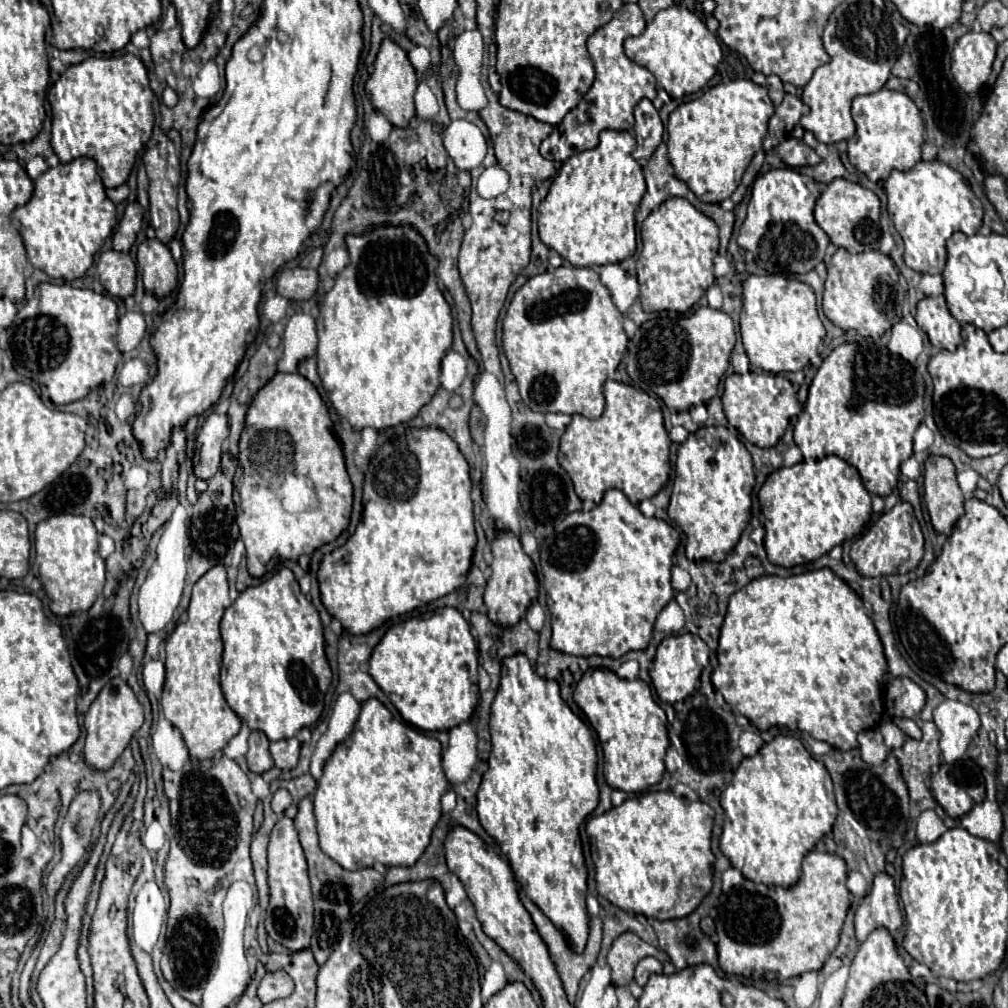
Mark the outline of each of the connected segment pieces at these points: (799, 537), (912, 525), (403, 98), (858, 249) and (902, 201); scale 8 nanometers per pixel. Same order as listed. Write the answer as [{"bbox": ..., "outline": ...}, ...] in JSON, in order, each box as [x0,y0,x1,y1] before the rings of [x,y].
[{"bbox":[758,455,872,567],"outline":[[[836,455],[780,467],[764,481],[758,503],[764,515],[764,547],[768,561],[780,567],[810,563],[834,545],[856,537],[870,521],[872,503],[858,471]]]},{"bbox":[850,501,924,577],"outline":[[[898,501],[890,511],[884,511],[878,521],[852,543],[850,559],[856,565],[856,571],[864,577],[880,577],[894,573],[908,573],[918,567],[924,555],[924,535],[914,517],[912,505]]]},{"bbox":[366,37,418,125],"outline":[[[384,37],[380,51],[376,55],[376,61],[374,61],[374,73],[366,81],[366,93],[368,93],[374,109],[384,113],[392,125],[408,125],[410,119],[416,115],[416,111],[414,111],[416,85],[418,85],[418,77],[416,77],[416,71],[410,63],[406,51],[392,37]]]},{"bbox":[814,179,880,253],"outline":[[[836,179],[818,197],[814,217],[816,217],[816,223],[826,231],[826,235],[830,237],[830,241],[836,247],[844,247],[850,253],[862,253],[862,251],[878,249],[880,201],[878,201],[874,191],[864,189],[862,185],[846,181],[846,179]]]},{"bbox":[886,161,982,273],"outline":[[[918,161],[910,171],[892,171],[886,185],[888,215],[904,241],[904,263],[918,273],[942,273],[946,267],[946,241],[954,231],[974,235],[982,227],[982,203],[968,181],[950,165]]]}]

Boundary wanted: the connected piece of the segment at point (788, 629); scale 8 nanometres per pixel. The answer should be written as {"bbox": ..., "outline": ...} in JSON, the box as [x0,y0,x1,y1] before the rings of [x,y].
{"bbox":[711,567,886,751],"outline":[[[828,567],[808,571],[808,573],[802,573],[802,575],[790,575],[786,579],[782,579],[778,575],[764,575],[764,577],[758,577],[754,581],[750,581],[740,591],[736,591],[730,597],[728,613],[724,617],[724,623],[722,623],[717,658],[720,665],[713,670],[711,676],[712,685],[722,693],[722,697],[726,699],[726,703],[732,705],[734,711],[748,717],[750,723],[754,727],[758,727],[760,731],[768,731],[772,725],[784,725],[784,727],[790,727],[790,729],[796,727],[796,729],[800,729],[804,733],[810,733],[814,739],[826,741],[826,743],[830,743],[832,747],[836,747],[840,751],[848,751],[848,749],[858,747],[856,735],[860,731],[870,729],[870,727],[878,725],[878,721],[880,721],[880,715],[882,715],[882,709],[884,709],[884,705],[882,705],[882,687],[884,687],[884,675],[886,675],[886,657],[884,657],[882,643],[878,639],[878,633],[874,629],[872,619],[868,617],[868,613],[862,607],[862,599],[848,587],[848,583],[844,579],[834,575]]]}

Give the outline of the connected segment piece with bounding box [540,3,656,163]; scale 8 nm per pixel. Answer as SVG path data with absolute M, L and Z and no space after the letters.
M626 3L606 25L596 29L588 39L588 53L596 69L596 79L590 91L584 95L584 101L580 101L560 125L554 127L554 131L542 141L540 153L546 159L564 163L576 153L582 153L586 149L594 149L598 145L598 133L604 129L624 129L630 131L634 127L634 107L640 99L656 97L656 79L654 75L644 69L642 65L630 61L624 55L624 39L632 35L640 35L644 31L646 23L642 17L642 11L636 3Z

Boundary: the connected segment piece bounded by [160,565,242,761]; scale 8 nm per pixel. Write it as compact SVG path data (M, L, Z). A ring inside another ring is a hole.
M216 565L196 581L188 621L178 625L166 641L166 683L160 705L164 717L182 733L190 757L198 761L214 759L242 727L242 719L230 709L220 689L220 621L230 605L226 569L224 565Z

